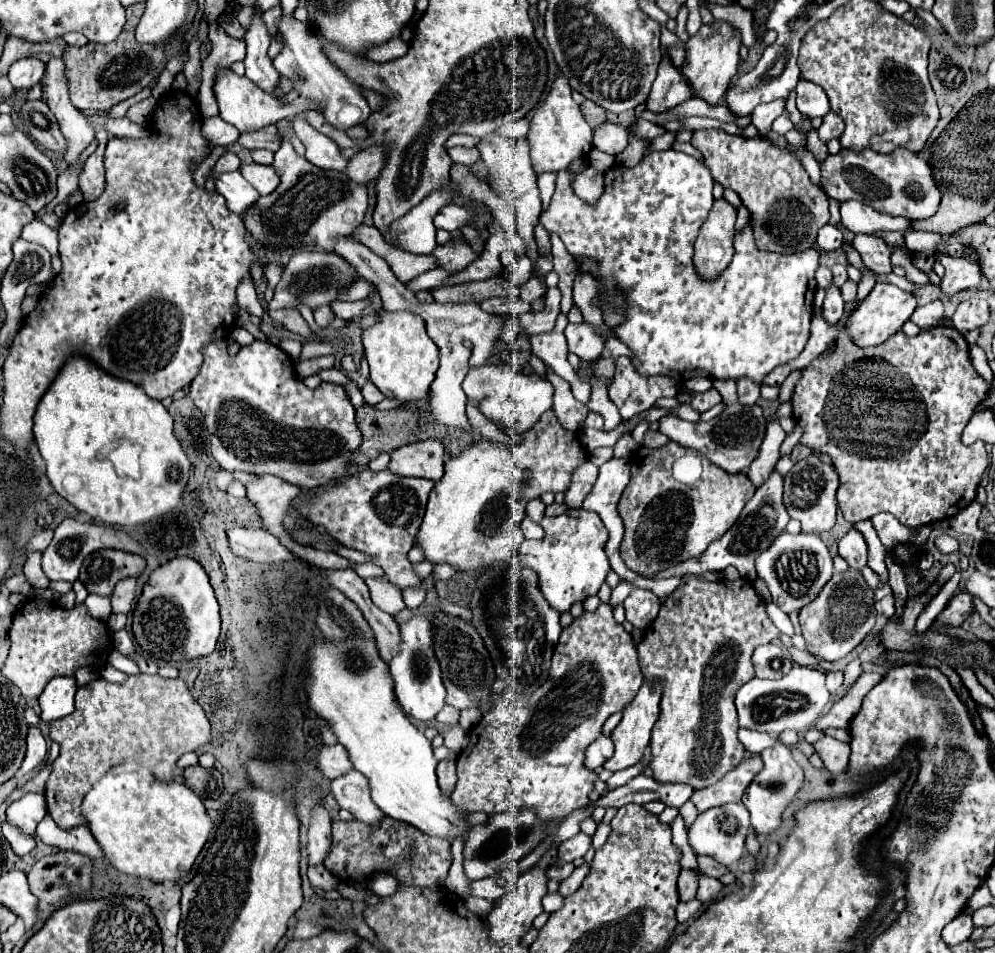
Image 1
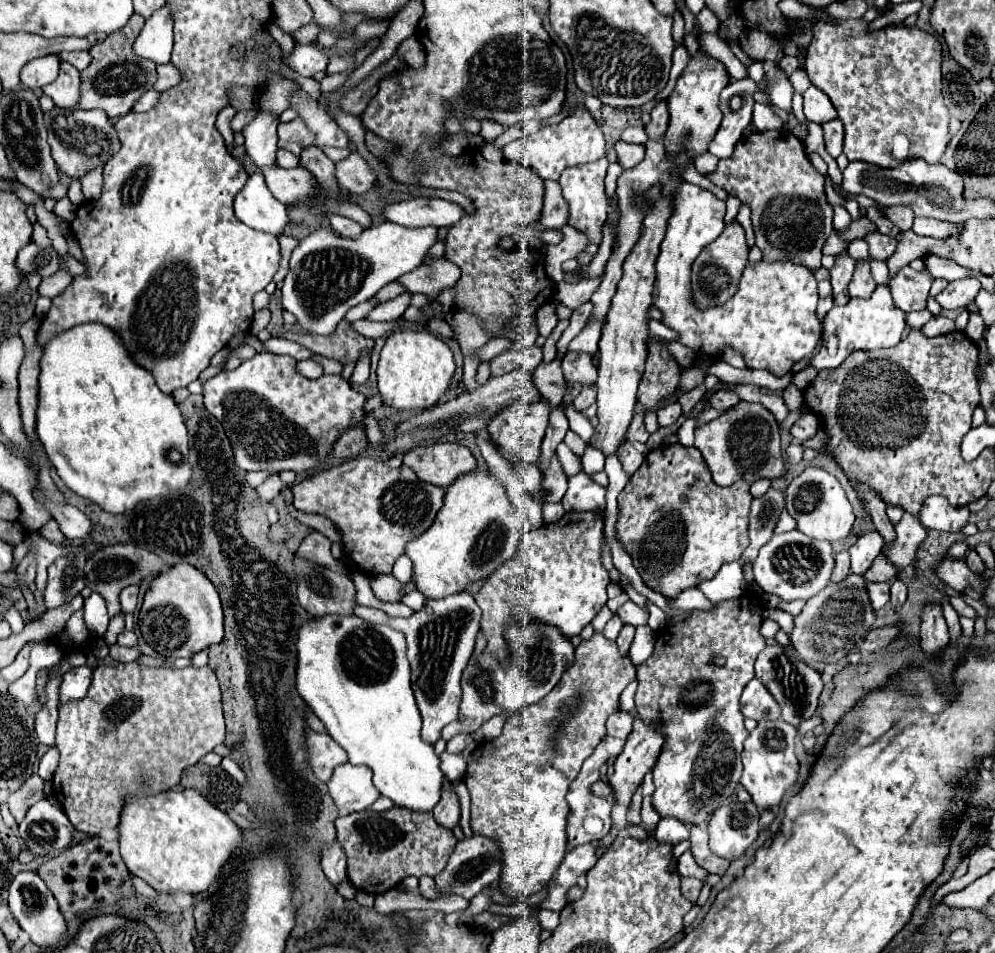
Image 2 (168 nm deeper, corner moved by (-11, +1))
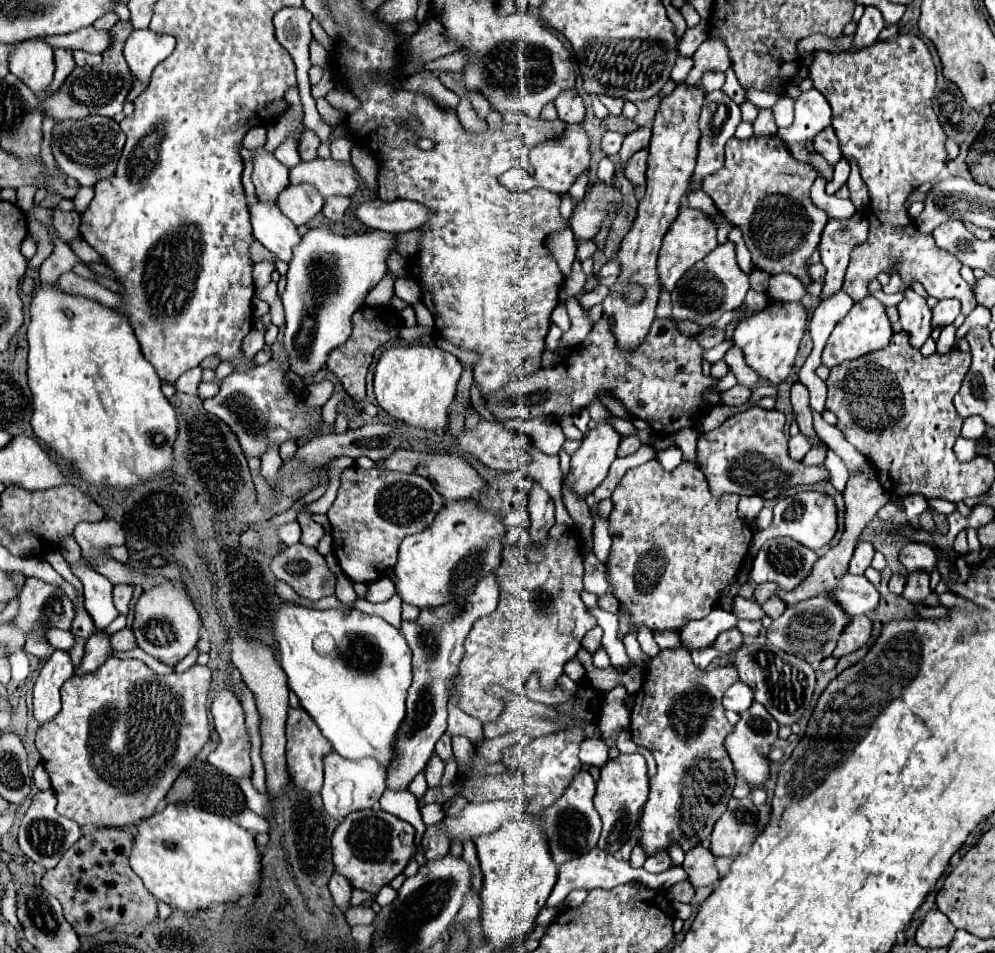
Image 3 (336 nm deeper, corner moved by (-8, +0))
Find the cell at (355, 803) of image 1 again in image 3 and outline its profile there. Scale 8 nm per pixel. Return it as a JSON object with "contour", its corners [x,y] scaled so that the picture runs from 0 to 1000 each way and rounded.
{"contour":[[[332,789],[326,795],[324,839],[326,839],[328,852],[340,863],[346,860],[352,852],[374,848],[382,839],[386,829],[388,829],[388,810],[378,795],[370,793],[362,797],[350,797],[350,795],[344,795],[340,789]]]}

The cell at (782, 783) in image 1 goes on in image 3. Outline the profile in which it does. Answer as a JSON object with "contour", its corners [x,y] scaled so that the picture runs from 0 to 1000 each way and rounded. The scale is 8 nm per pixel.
{"contour":[[[756,737],[756,741],[748,747],[744,747],[744,756],[738,760],[738,766],[730,772],[728,785],[744,814],[748,814],[756,825],[766,825],[772,818],[772,789],[774,781],[782,776],[782,760],[776,756],[776,751],[770,747],[770,743],[762,737]]]}

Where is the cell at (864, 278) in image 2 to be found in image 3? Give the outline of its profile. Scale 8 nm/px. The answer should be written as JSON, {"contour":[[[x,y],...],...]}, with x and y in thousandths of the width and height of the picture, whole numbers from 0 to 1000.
{"contour":[[[909,36],[903,38],[898,44],[880,44],[864,55],[848,55],[842,59],[822,55],[814,69],[814,80],[818,84],[818,92],[824,94],[836,111],[836,132],[844,147],[846,162],[858,164],[862,168],[864,183],[868,193],[872,195],[874,206],[874,214],[870,218],[870,229],[874,233],[872,252],[856,262],[846,298],[848,306],[852,306],[854,313],[862,317],[872,308],[872,296],[878,294],[884,285],[903,285],[911,300],[921,294],[931,302],[933,311],[939,311],[943,315],[963,313],[969,321],[969,329],[973,332],[981,323],[981,315],[977,315],[977,304],[965,290],[965,273],[961,273],[961,269],[957,269],[955,264],[943,260],[935,246],[925,243],[909,216],[923,195],[937,187],[943,187],[943,183],[951,174],[951,143],[937,115],[941,71],[933,48],[923,38]]]}

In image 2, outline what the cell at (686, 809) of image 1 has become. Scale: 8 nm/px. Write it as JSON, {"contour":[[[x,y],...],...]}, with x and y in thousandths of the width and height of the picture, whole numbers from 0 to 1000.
{"contour":[[[692,866],[692,882],[694,882],[694,895],[701,901],[701,906],[711,912],[713,916],[721,916],[727,918],[733,910],[733,903],[723,901],[721,897],[715,895],[715,891],[711,889],[711,868],[709,866]]]}

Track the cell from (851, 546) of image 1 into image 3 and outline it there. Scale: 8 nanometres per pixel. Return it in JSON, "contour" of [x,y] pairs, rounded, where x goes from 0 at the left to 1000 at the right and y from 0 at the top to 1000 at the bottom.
{"contour":[[[864,569],[860,573],[860,579],[854,588],[854,594],[852,594],[852,602],[868,602],[868,598],[874,594],[878,586],[878,575],[874,569]]]}

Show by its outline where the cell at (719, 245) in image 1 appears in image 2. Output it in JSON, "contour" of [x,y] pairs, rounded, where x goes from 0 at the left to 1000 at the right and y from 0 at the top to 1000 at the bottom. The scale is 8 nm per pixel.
{"contour":[[[741,232],[731,234],[727,244],[717,255],[713,255],[696,276],[694,301],[698,303],[698,318],[703,318],[703,322],[727,320],[731,314],[735,314],[735,310],[739,310],[745,286],[751,278],[751,265],[753,259],[749,255],[747,238]]]}

